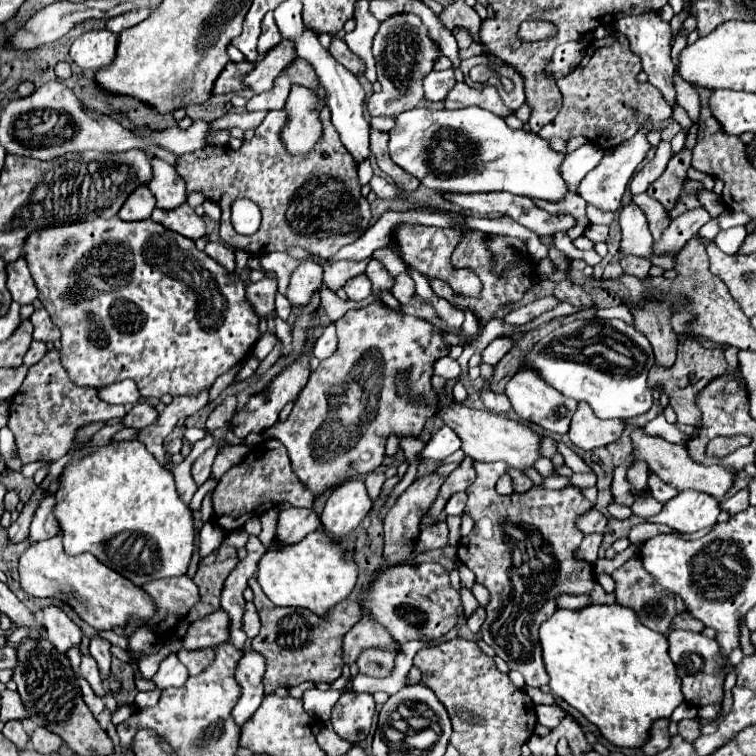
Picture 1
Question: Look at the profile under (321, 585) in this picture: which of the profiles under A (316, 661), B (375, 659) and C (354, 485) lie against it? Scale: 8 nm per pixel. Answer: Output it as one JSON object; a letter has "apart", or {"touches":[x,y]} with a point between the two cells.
{"A":{"touches":[293,606]},"B":"apart","C":{"touches":[329,537]}}

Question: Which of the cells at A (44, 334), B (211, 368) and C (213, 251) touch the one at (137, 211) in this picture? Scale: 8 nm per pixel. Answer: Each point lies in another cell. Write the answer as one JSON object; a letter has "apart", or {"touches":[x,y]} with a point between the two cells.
{"A":"apart","B":{"touches":[132,221]},"C":"apart"}

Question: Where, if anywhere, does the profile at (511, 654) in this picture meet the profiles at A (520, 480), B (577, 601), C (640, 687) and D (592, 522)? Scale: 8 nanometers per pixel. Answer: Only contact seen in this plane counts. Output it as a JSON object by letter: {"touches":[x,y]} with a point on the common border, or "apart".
{"A":{"touches":[524,491]},"B":{"touches":[572,594]},"C":{"touches":[541,647]},"D":{"touches":[577,519]}}

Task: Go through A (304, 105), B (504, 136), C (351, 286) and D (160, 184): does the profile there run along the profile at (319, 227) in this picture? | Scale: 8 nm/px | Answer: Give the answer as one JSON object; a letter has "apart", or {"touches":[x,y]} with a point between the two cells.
{"A":{"touches":[313,146]},"B":"apart","C":"apart","D":{"touches":[182,179]}}

